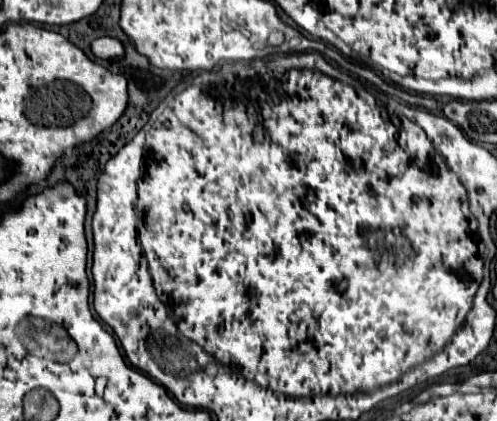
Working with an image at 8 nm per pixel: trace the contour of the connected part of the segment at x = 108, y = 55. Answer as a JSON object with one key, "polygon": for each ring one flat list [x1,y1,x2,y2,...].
{"polygon":[[101,37,101,39,95,39,91,43,91,49,93,53,99,57,99,59,123,59,125,55,125,47,119,39,115,37]]}

